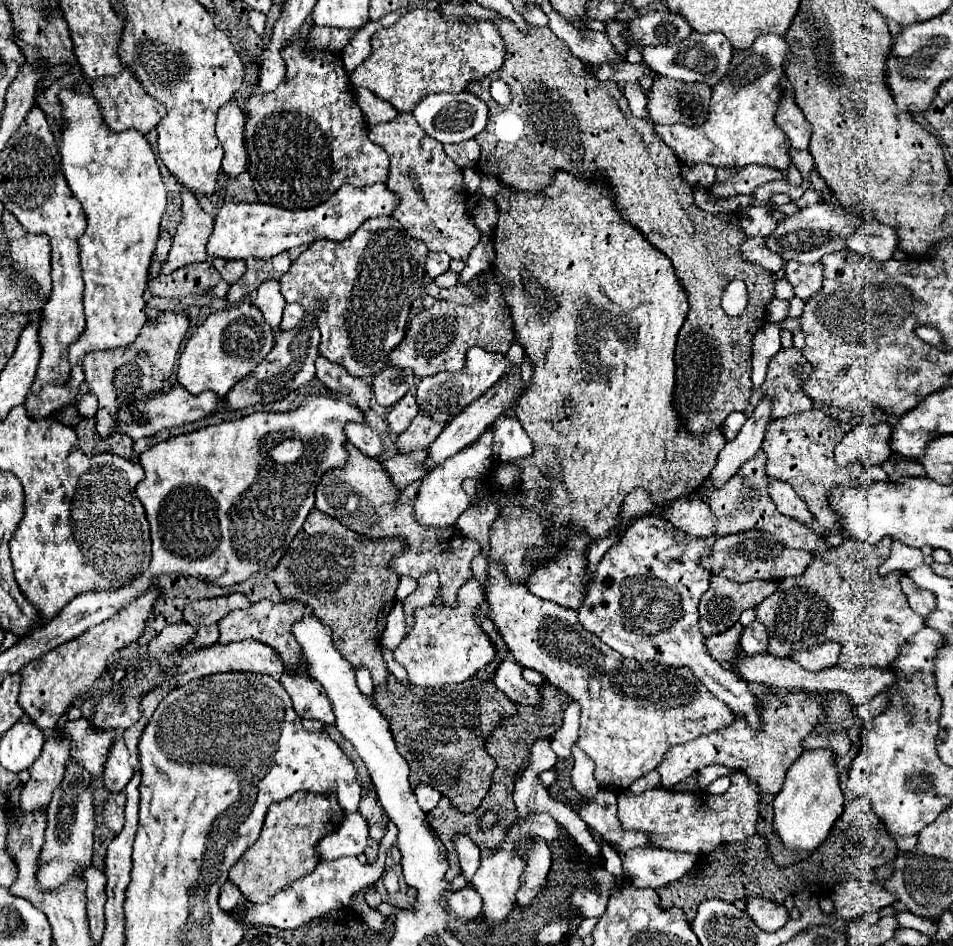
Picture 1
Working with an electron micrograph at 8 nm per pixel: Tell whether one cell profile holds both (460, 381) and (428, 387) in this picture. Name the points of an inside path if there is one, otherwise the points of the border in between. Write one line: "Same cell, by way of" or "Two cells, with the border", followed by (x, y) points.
Same cell, by way of (448, 377)

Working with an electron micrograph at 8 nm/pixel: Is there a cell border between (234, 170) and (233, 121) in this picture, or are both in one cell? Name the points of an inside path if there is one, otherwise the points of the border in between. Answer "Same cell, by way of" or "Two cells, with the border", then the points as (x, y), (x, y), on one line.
Same cell, by way of (239, 162)

